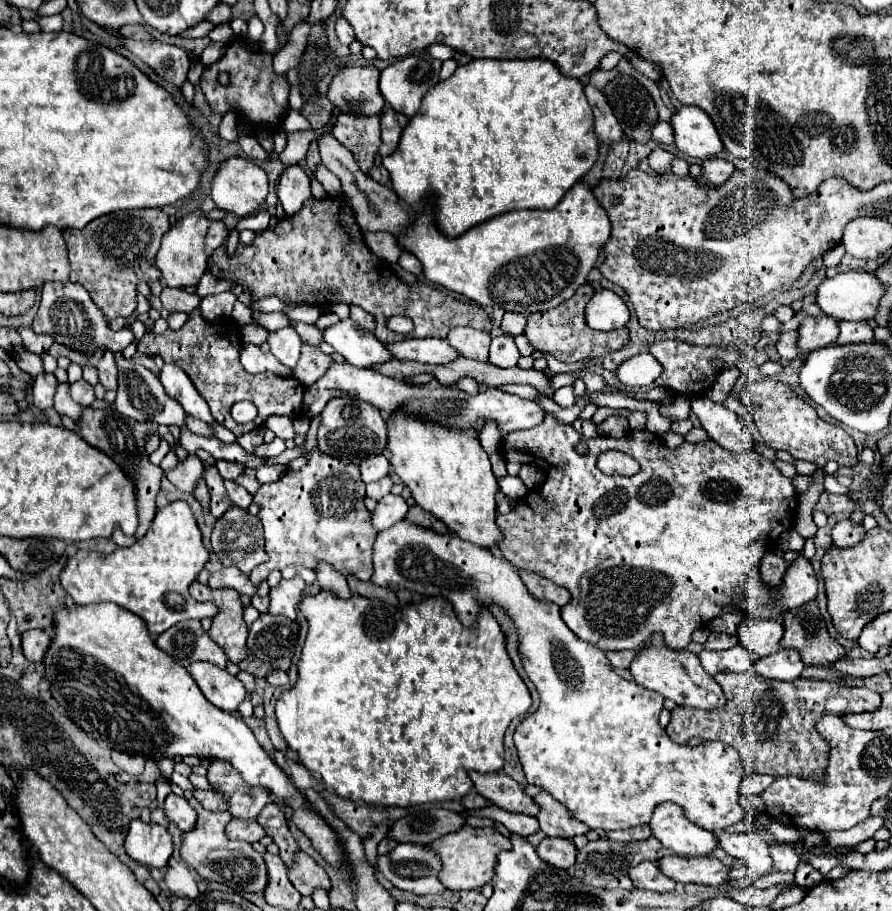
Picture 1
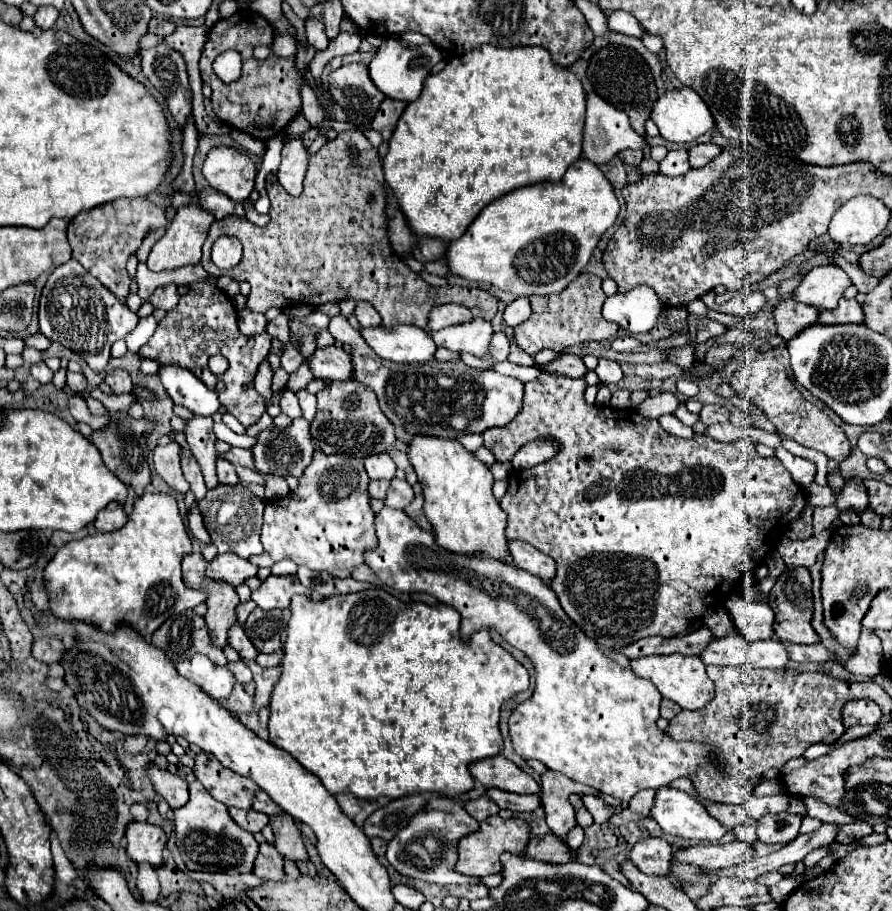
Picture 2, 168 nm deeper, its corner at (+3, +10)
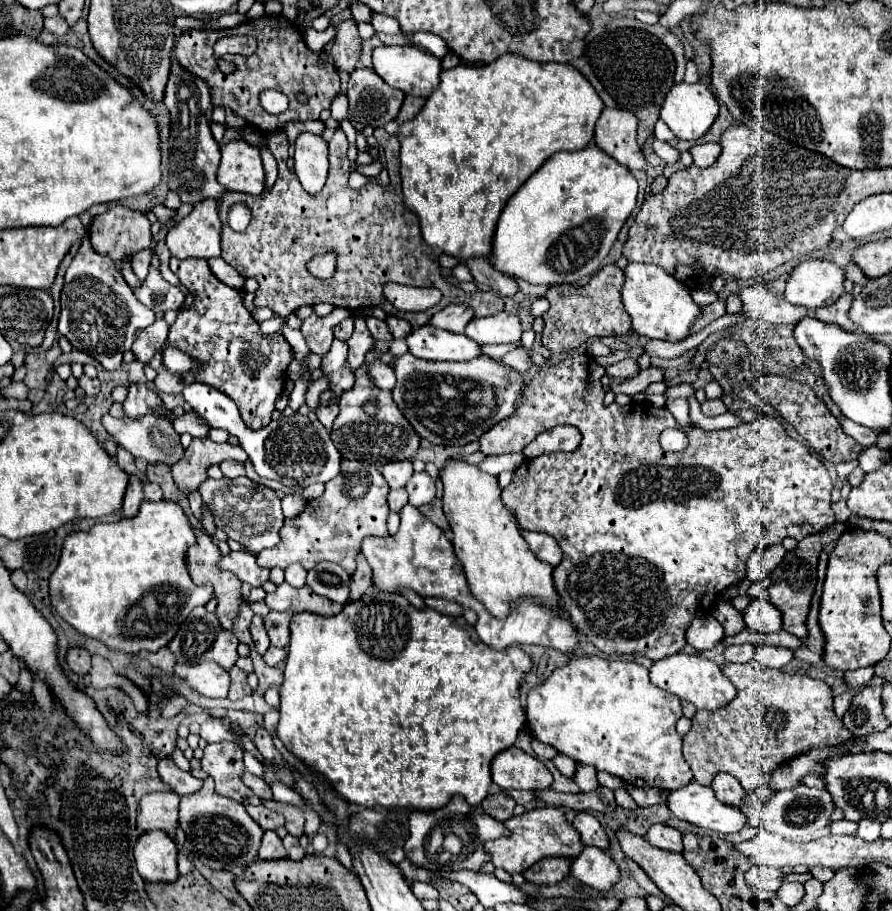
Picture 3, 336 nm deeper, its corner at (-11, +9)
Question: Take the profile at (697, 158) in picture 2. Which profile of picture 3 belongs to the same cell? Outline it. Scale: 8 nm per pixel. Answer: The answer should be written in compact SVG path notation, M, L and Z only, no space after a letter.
M697 144L697 146L693 146L689 152L691 152L691 156L693 156L695 166L707 168L707 166L711 166L711 164L719 158L721 146L719 146L719 144Z

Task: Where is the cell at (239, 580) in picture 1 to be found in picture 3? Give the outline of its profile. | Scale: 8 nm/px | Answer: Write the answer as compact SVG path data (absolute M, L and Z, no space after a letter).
M229 552L219 560L219 568L233 572L249 586L261 586L265 580L269 580L269 568L261 568L255 556L249 552Z

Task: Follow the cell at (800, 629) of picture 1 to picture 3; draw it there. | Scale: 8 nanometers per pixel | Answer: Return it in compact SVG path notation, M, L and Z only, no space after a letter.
M835 522L833 526L829 526L823 532L815 532L809 534L807 538L803 538L799 542L799 546L795 550L791 550L789 554L785 554L783 562L771 572L771 586L767 588L769 592L769 600L775 608L781 610L783 614L783 628L789 634L795 634L799 638L807 638L809 630L807 630L807 614L811 608L811 598L815 594L815 582L817 582L817 562L819 562L819 554L821 550L833 542L835 538L839 538L845 530L845 522Z

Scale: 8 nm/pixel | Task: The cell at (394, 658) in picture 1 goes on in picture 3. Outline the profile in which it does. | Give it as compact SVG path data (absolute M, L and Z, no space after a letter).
M381 592L375 596L363 596L355 602L349 602L343 606L343 610L335 616L321 616L311 612L295 614L291 620L291 642L289 642L289 654L287 654L287 666L285 666L285 682L281 686L281 718L277 726L279 740L285 744L285 748L301 758L309 768L315 772L321 772L337 790L341 798L353 804L361 804L367 808L373 806L399 806L399 808L423 808L423 810L435 810L449 802L453 794L461 794L471 806L477 806L487 798L489 786L491 786L491 760L497 752L503 752L511 748L517 740L519 728L525 724L525 712L519 702L519 686L525 680L525 676L531 672L533 662L525 650L519 646L509 646L507 650L491 650L487 648L477 634L473 632L473 626L467 624L463 616L447 616L433 608L417 610L411 606L403 596Z

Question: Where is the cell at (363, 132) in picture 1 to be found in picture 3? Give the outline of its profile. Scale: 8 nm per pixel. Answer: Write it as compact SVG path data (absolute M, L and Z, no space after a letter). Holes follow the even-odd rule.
M337 128L331 142L329 142L329 178L327 178L327 184L323 186L323 190L319 194L310 195L302 188L296 174L287 167L287 134L283 130L277 130L275 134L267 134L267 146L269 146L271 154L275 156L275 160L279 164L279 176L277 176L275 186L269 192L265 190L259 198L251 198L249 194L227 192L221 200L221 204L219 204L219 216L221 216L221 222L223 222L221 258L225 262L229 262L229 266L233 266L241 276L257 278L259 290L255 292L255 306L257 308L271 308L273 312L277 312L283 318L287 318L289 314L293 314L301 306L315 306L319 302L327 302L327 304L349 308L349 310L379 306L387 314L393 314L393 316L399 316L399 318L411 322L413 328L425 326L431 320L431 316L437 310L441 310L441 306L433 306L425 312L397 310L383 294L383 286L389 284L389 282L395 282L395 284L415 286L415 288L439 288L443 292L445 304L451 304L451 302L469 304L475 310L475 316L493 316L493 314L503 312L505 302L499 294L495 294L491 290L477 290L475 294L467 294L463 290L457 290L453 284L447 284L441 278L437 256L433 254L435 250L421 238L419 218L403 202L401 178L399 178L399 140L397 140L397 136L387 134L383 128L375 130L375 140L385 152L385 164L387 164L389 182L391 182L389 188L381 188L381 186L375 186L375 184L367 184L361 190L349 188L349 184L347 184L349 172L351 172L351 162L347 158L349 142L347 142L345 132L341 128ZM235 202L241 202L251 210L251 222L249 222L249 228L245 232L233 232L227 224L229 208ZM327 252L335 252L335 256L337 256L335 274L327 280L319 280L313 274L309 274L307 262L313 260L315 256L323 256Z

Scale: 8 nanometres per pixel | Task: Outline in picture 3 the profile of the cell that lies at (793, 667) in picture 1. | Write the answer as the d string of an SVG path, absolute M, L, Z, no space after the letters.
M761 644L755 648L755 660L761 662L767 668L783 668L785 664L789 664L795 658L793 650L783 648L783 646L769 646L769 644Z

